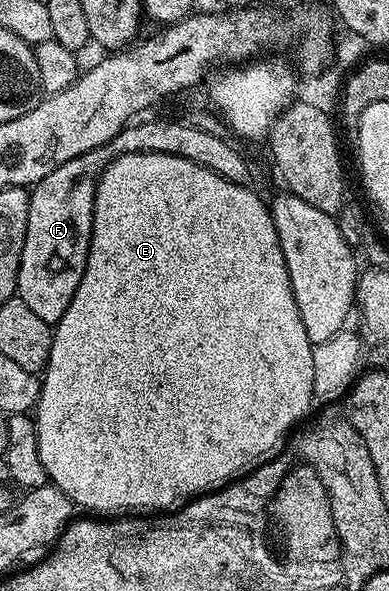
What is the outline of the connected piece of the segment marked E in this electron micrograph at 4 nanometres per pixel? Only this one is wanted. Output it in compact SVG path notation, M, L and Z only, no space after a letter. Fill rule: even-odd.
M130 151L124 155L117 155L107 168L99 174L99 181L95 184L95 200L93 201L93 229L91 230L91 244L87 254L85 273L81 277L81 285L77 285L77 293L73 293L73 301L69 309L61 317L61 321L54 324L51 337L51 352L47 366L41 372L39 385L39 399L33 408L35 432L37 433L37 449L41 457L41 465L45 465L48 480L69 497L76 508L87 513L123 513L119 511L143 511L139 513L167 513L172 509L183 507L188 501L222 488L232 480L238 479L244 473L251 471L264 457L270 456L276 450L279 442L286 440L292 434L296 425L302 424L308 418L307 410L313 404L313 344L309 341L309 333L305 333L305 324L301 322L301 313L297 309L297 301L293 297L293 285L289 281L289 269L285 265L285 253L281 253L281 241L277 237L277 229L273 225L271 208L257 192L251 191L250 186L234 184L233 181L219 176L216 172L194 163L186 154L171 155L167 151Z

